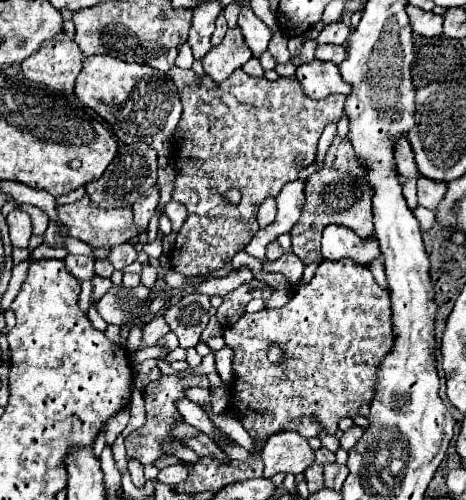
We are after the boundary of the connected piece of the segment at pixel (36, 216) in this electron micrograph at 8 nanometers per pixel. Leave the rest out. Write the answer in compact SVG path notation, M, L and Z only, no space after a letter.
M20 206L24 212L30 214L32 218L32 226L34 226L34 234L44 234L46 228L48 228L48 216L40 210L40 208L34 208L34 206Z

